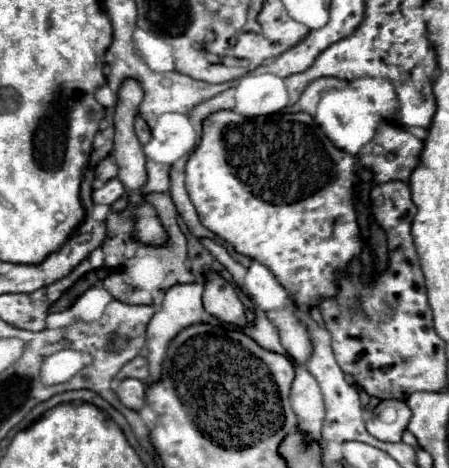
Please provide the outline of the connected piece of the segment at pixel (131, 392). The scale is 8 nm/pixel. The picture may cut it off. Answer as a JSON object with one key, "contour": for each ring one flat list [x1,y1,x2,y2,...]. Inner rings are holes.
{"contour":[[122,380,118,390,116,390,116,396,118,400,126,406,126,408,132,408,132,410,140,410,144,404,146,404,146,396,144,396,144,384,140,380]]}

